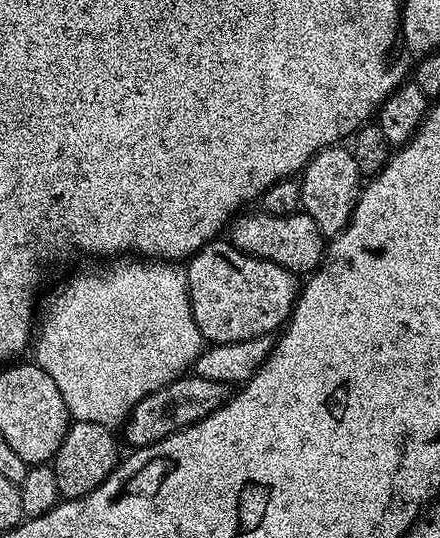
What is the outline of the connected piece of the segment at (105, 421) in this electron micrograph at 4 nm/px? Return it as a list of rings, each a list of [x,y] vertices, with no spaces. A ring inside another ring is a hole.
[[[121,258],[116,262],[109,262],[102,272],[81,272],[74,280],[69,280],[53,297],[49,300],[49,313],[45,316],[45,321],[40,321],[35,332],[35,343],[32,345],[32,359],[42,368],[51,374],[55,386],[59,389],[59,394],[63,394],[63,402],[67,406],[70,417],[73,420],[83,422],[97,422],[107,428],[116,429],[124,425],[125,419],[129,417],[129,412],[147,394],[167,386],[172,380],[186,375],[196,365],[197,359],[201,356],[207,341],[201,335],[199,326],[193,317],[191,302],[189,301],[189,274],[184,267],[173,262],[166,262],[160,258]]]

